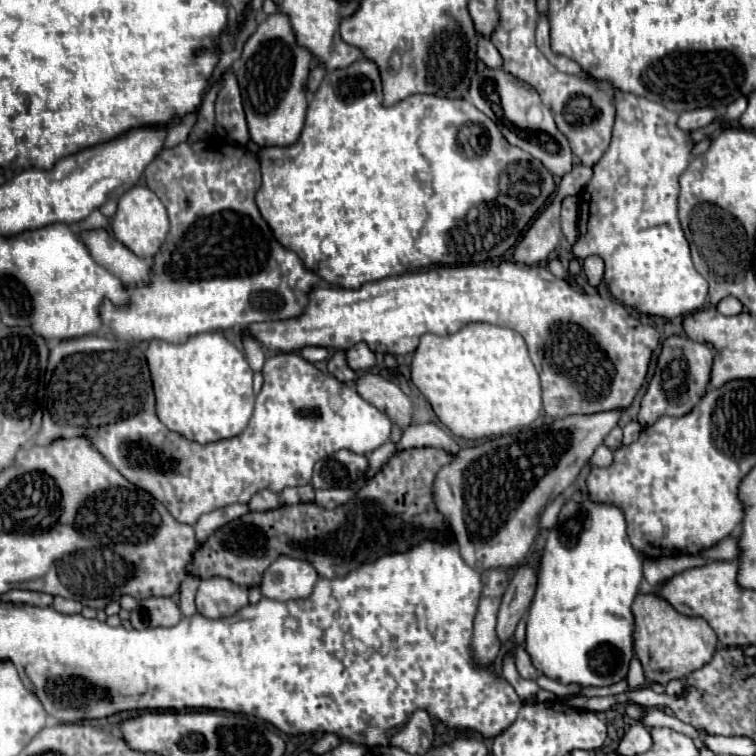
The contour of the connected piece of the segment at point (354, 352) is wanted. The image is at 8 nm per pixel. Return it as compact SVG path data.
M357 343L355 347L347 349L347 363L353 371L367 371L375 365L375 353L369 349L367 343Z

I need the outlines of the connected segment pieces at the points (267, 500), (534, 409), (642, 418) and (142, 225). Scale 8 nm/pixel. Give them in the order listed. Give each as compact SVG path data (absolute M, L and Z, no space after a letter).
M259 491L257 495L253 495L253 499L249 501L249 509L251 511L269 511L269 509L277 509L281 503L279 503L279 497L273 493L273 491Z
M469 323L461 331L443 337L433 333L423 335L411 361L411 381L431 403L439 421L447 425L453 435L471 441L499 437L511 429L531 425L541 411L539 375L529 359L525 339L513 329L491 323Z
M669 337L659 355L653 381L649 383L649 389L641 401L637 417L639 423L647 427L653 425L663 415L683 417L691 413L691 409L701 401L701 397L707 391L707 383L711 379L711 363L713 363L713 351L707 345L687 337Z
M143 185L131 187L119 199L117 213L111 219L111 229L113 229L115 239L123 243L129 251L133 251L137 257L153 259L155 253L165 243L165 237L169 231L169 219L167 219L165 205L161 203L161 199L157 199L157 195L153 195L153 191L149 191L149 187L143 187Z

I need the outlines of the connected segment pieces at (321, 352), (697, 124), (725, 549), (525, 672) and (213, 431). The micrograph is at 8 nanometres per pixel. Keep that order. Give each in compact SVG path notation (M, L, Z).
M303 347L303 349L301 349L301 355L303 355L307 361L311 361L311 363L325 361L331 353L333 353L333 349L327 349L327 347Z
M705 107L705 109L693 109L693 111L683 111L679 115L679 121L677 125L683 129L683 131L695 131L695 129L701 129L705 125L709 125L713 119L715 119L715 111Z
M725 537L719 545L711 547L711 549L705 549L701 551L701 557L705 559L711 559L711 561L737 561L739 557L739 539L737 537Z
M520 645L516 650L515 665L523 678L537 679L537 669L533 667L533 663L531 663L531 659L529 659L529 655L527 655L527 651L525 651L523 645Z
M221 331L195 335L181 345L155 339L145 357L153 379L157 417L171 431L205 445L239 435L247 427L255 405L253 371L245 355Z

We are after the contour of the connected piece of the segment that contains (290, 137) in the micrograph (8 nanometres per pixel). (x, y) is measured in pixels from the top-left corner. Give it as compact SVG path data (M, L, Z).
M283 13L269 15L245 41L241 59L233 63L233 69L241 87L251 141L259 147L289 147L299 139L305 123L305 83L311 59L311 53L297 45L289 19Z

